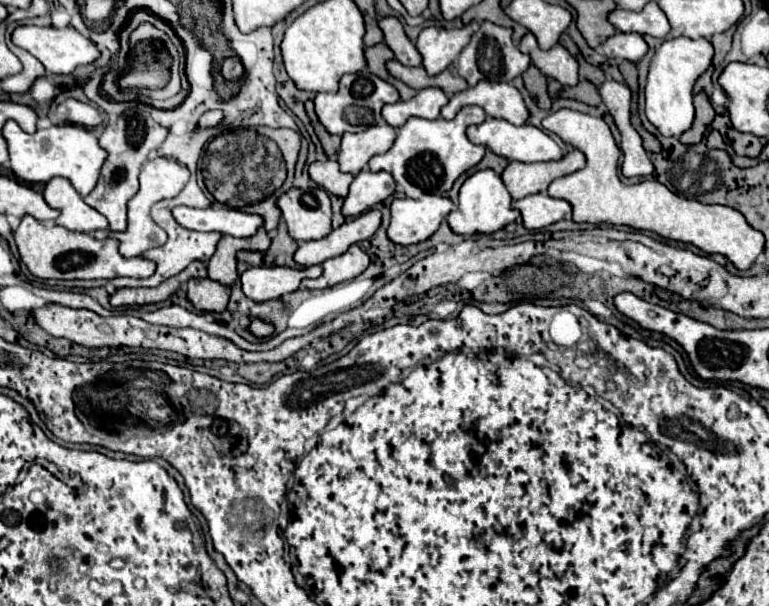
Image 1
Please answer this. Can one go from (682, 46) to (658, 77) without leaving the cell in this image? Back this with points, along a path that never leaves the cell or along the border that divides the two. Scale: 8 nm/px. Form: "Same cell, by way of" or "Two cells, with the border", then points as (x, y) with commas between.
Same cell, by way of (667, 59)

